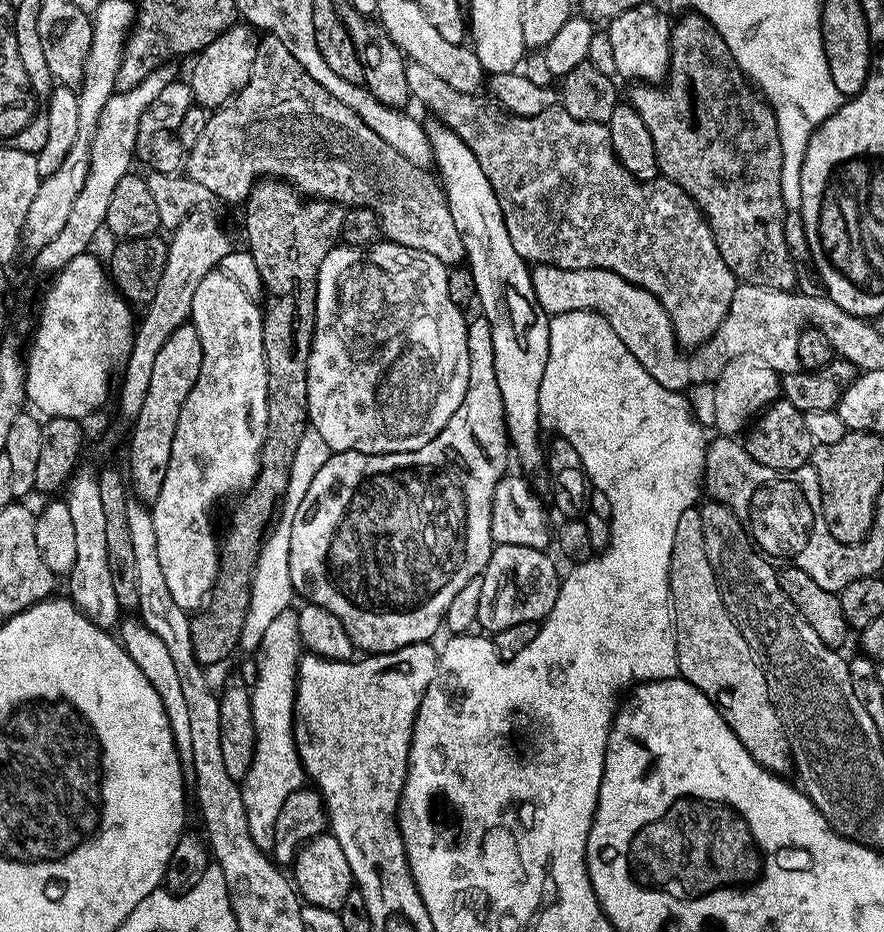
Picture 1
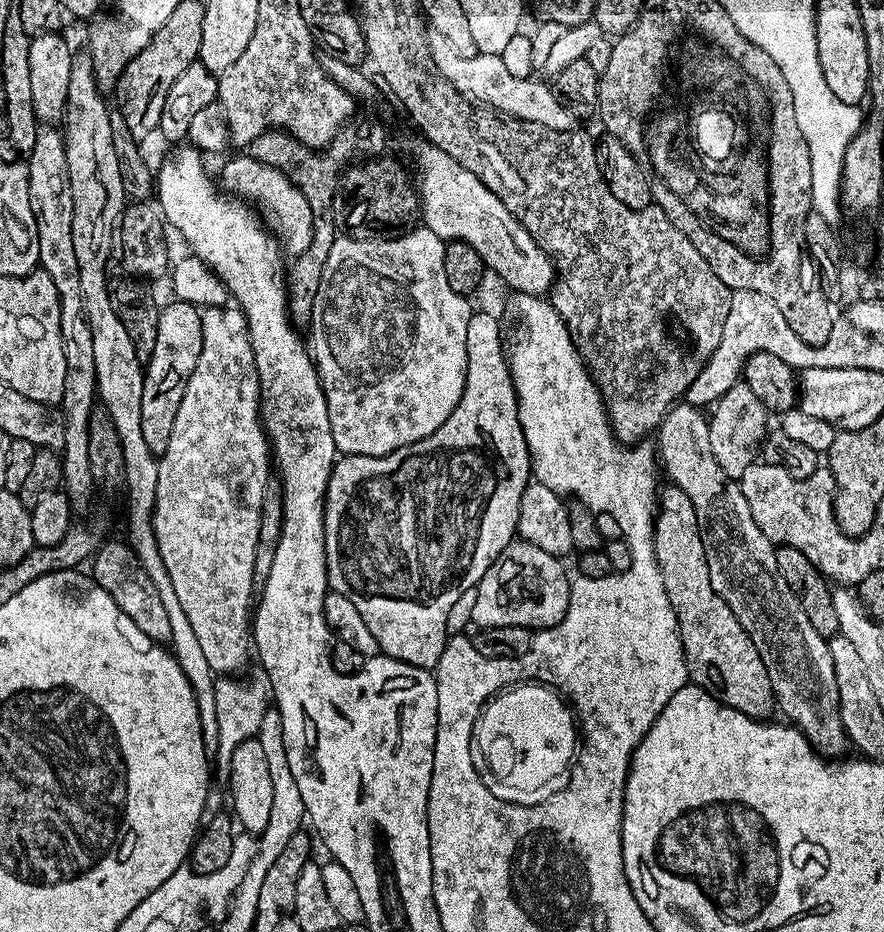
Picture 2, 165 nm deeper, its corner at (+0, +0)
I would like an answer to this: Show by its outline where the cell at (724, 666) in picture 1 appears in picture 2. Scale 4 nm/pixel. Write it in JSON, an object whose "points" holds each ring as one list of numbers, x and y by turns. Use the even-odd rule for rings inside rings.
{"points":[[668,486,668,489,661,491,658,496,658,511,656,513,656,534,654,536,654,552,656,561,660,567,662,574,662,586,666,586,666,598,670,600,670,606,676,615,676,621,680,624,680,637,682,638,682,650,684,651,684,661,688,667,688,678,691,683,699,686,699,688,709,689,713,696,728,708,738,710,742,714,746,714,750,718,764,722,769,719,768,716,774,712,774,697,772,687,770,686,770,674,766,670,766,666,762,662,762,658,758,654,758,650,754,646,754,642,750,642,750,638,746,634,744,627,738,622,738,618,734,618,734,610,730,610,730,606,726,606,726,602,714,590,714,586,710,586,710,570,706,566,706,550,702,546,702,538,700,537,700,527,698,526,698,514,694,514,694,502,690,502,690,498,686,498,686,494,682,494,682,490,675,486]]}

